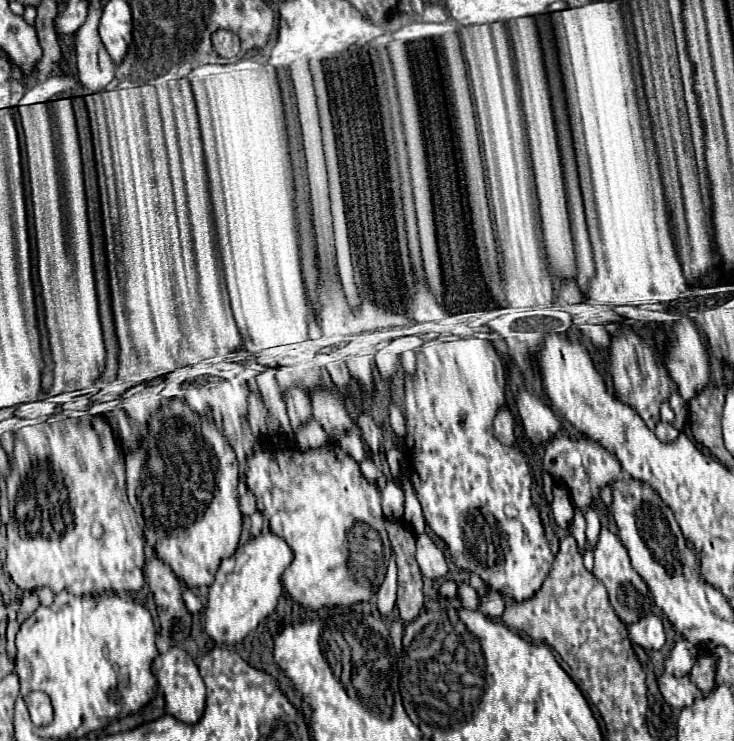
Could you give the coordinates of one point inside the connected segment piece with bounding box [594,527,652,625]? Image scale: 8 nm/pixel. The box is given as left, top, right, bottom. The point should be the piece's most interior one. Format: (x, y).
(628, 593)

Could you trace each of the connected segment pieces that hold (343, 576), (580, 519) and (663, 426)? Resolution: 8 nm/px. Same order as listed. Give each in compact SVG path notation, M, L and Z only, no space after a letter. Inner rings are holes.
M328 443L320 449L308 449L308 451L298 451L298 449L286 449L286 451L272 451L272 449L266 449L266 447L256 447L256 453L254 457L248 461L248 469L246 469L246 483L248 487L254 491L256 499L258 499L258 509L264 513L264 519L266 523L270 525L270 529L274 533L278 533L280 537L284 537L288 541L288 545L292 547L294 551L294 561L290 563L290 567L284 571L282 575L282 583L284 583L284 589L286 593L298 601L300 605L308 607L308 609L322 609L322 607L332 607L332 605L352 605L352 603L360 603L360 601L366 601L370 599L376 589L380 587L380 583L384 581L384 575L386 575L386 565L390 561L390 541L388 541L388 535L386 535L386 529L384 529L384 515L382 515L382 507L380 507L380 491L376 487L376 483L370 483L362 471L360 471L360 465L338 445L338 443Z
M576 509L574 523L572 523L572 537L576 539L578 549L580 549L580 553L582 553L582 555L584 555L584 547L586 547L586 535L584 535L584 531L586 531L586 521L584 521L584 515Z
M660 421L660 423L656 425L654 433L656 433L656 437L658 437L660 441L664 441L664 443L672 443L672 441L676 441L676 437L680 435L680 431L678 431L672 423L664 423L664 421Z

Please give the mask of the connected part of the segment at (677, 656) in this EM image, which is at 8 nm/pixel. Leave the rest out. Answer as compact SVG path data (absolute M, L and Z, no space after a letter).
M681 638L670 650L668 658L664 662L664 671L674 677L684 677L690 673L697 655L696 647Z

